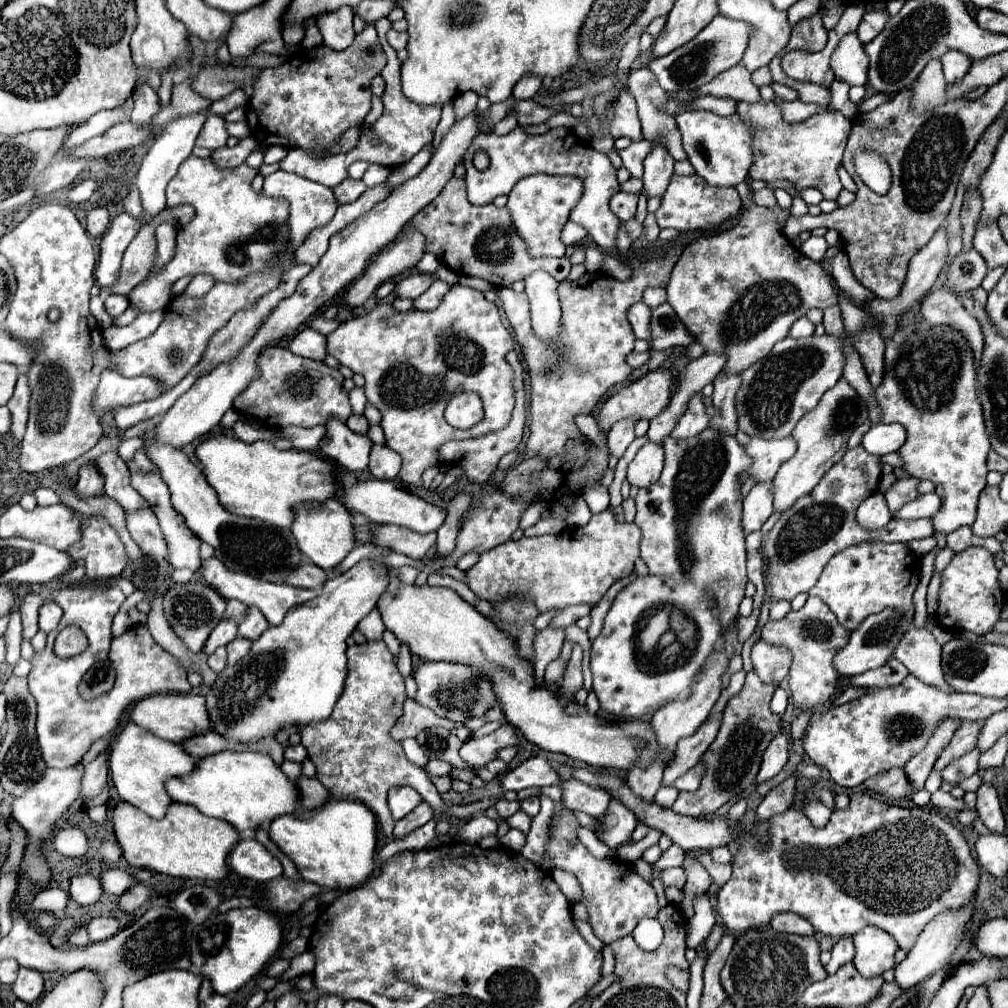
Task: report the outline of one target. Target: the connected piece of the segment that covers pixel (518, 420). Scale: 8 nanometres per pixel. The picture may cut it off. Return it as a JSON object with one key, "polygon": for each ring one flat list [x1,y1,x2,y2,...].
{"polygon":[[512,350,510,354,506,354,506,362,512,366,514,370,514,394,516,394,516,406,514,406,514,414,510,424,500,430,500,432,492,432,488,436,482,438,474,438,474,440,464,440,464,442,446,442,438,448,438,460,440,464,452,464,452,466,460,466,464,476,472,482,472,484,484,484,488,482,490,474,496,470,500,458,508,452,514,452,522,440,522,432,524,432,524,370,522,364,518,360,518,354]]}

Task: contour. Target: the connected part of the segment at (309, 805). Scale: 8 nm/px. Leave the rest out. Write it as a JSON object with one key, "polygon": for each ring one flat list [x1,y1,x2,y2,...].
{"polygon":[[316,778,314,780,298,780,298,788,302,792,300,800,302,800,304,810,316,810,316,808,324,806,326,800,330,798,330,792]]}

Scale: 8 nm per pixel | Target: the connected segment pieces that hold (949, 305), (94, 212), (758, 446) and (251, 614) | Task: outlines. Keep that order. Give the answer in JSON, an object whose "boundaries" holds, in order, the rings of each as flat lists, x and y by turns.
{"boundaries":[[[948,288,932,290,922,302,922,316,932,326,948,324,948,326,958,328,966,336,968,344,972,346,976,364,980,362,982,346,984,346,980,324,972,314,968,314,964,310,964,306,960,304,960,300,956,298,956,294,952,290,948,290]],[[92,208,92,210,88,210,86,230,88,230,90,236,100,238,104,234,104,230,108,228,108,224,110,224,110,216,108,216,106,208]],[[752,438,746,446,752,464,742,472,742,480,754,478,756,482,770,482,778,472,778,466,782,466,782,462,794,456,794,450,796,442,792,438,782,438,782,440]],[[248,608,246,612,246,620,238,626,238,636,240,638,248,638,248,640,256,640,260,638,260,634,268,628,270,624,266,622,266,618,262,616,262,612,258,608]]]}

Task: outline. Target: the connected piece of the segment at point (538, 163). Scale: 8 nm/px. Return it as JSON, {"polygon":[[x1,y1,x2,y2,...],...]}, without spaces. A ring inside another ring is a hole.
{"polygon":[[520,126,514,128,506,136,496,136,494,132,478,134,470,148,464,154,466,164,466,184,468,184,468,200,472,204,490,204,500,194,510,194,514,184,530,174,546,172,546,174,572,174,578,176,584,182,584,192,578,204,570,212,570,220,584,226,586,232,594,238,594,242,610,250,616,246,616,232,620,220,614,218,614,214,608,208,608,200,612,198,612,190,618,192,618,180,616,180,616,168,608,160,606,154,596,152,590,144,582,144,570,128,552,128,546,134,530,136],[478,148,484,148,490,154,490,166,480,172,472,164,472,156]]}

